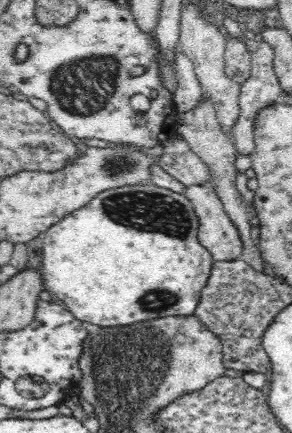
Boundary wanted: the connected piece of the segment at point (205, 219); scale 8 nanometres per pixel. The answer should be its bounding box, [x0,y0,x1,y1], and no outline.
[184,187,242,263]

